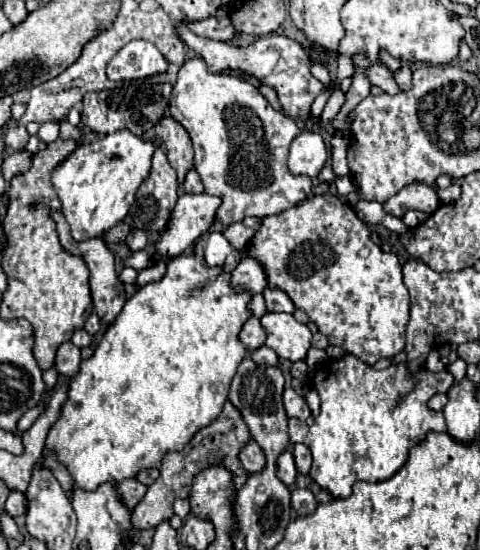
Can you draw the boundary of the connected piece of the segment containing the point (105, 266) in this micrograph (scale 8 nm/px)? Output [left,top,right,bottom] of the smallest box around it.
[49,209,125,323]

